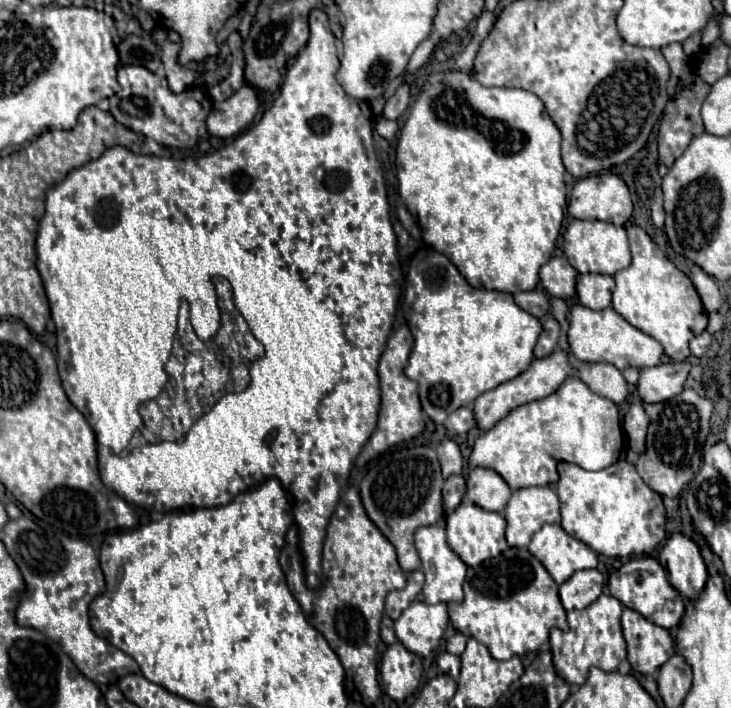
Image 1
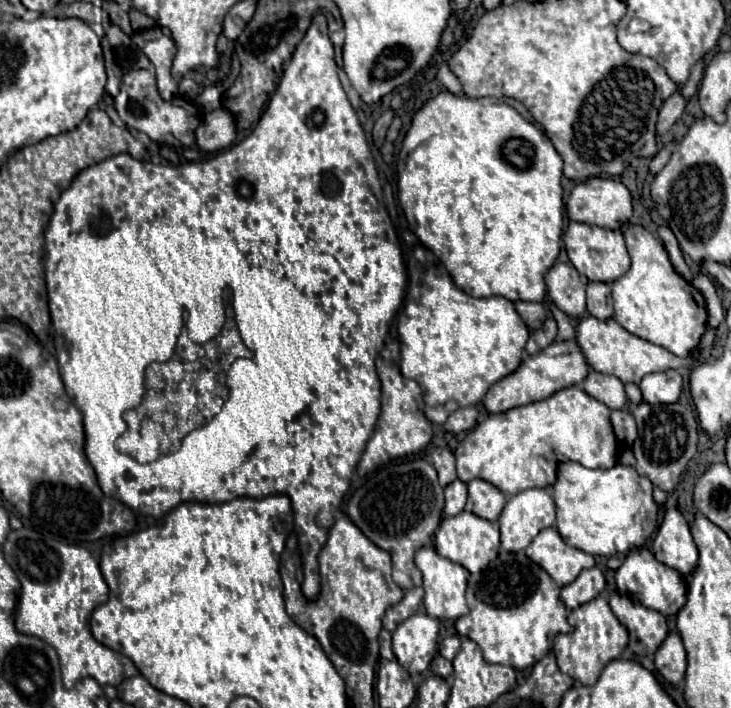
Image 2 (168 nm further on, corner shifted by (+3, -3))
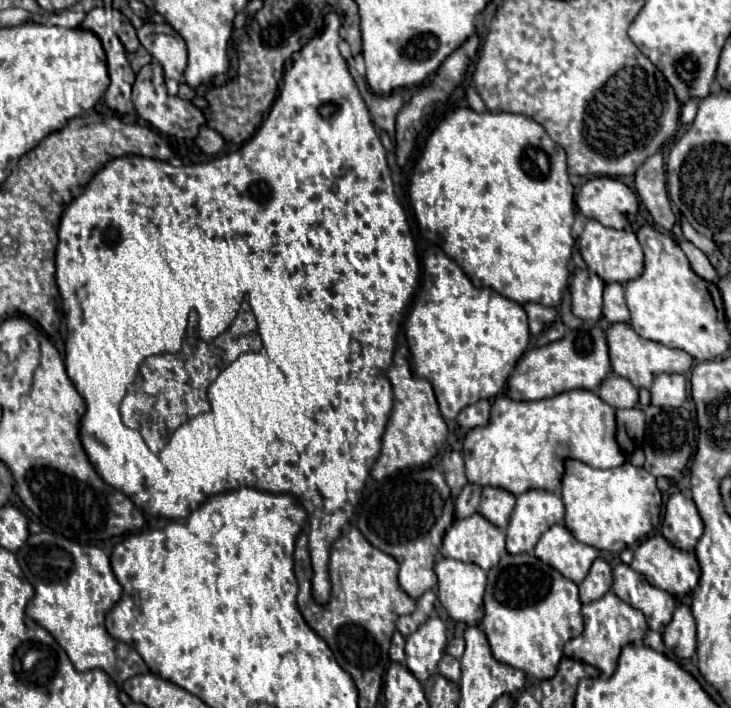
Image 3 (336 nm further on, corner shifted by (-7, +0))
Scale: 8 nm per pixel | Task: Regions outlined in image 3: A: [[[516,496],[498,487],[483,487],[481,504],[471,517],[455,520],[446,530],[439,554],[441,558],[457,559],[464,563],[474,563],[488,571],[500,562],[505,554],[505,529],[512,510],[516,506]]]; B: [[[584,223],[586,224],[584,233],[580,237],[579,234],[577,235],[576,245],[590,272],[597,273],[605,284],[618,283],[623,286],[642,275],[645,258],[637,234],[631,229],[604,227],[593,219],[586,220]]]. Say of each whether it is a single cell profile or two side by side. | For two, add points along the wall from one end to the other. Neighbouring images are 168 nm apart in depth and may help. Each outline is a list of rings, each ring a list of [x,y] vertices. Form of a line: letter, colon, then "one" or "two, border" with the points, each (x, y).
A: two, border (477, 513), (479, 512), (504, 532)
B: one

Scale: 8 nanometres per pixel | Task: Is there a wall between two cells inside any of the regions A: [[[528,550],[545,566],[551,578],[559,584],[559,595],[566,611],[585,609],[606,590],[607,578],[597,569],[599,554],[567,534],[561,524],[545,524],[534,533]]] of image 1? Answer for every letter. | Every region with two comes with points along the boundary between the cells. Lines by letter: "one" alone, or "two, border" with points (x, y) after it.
A: two, border (596, 568), (577, 570), (560, 586)

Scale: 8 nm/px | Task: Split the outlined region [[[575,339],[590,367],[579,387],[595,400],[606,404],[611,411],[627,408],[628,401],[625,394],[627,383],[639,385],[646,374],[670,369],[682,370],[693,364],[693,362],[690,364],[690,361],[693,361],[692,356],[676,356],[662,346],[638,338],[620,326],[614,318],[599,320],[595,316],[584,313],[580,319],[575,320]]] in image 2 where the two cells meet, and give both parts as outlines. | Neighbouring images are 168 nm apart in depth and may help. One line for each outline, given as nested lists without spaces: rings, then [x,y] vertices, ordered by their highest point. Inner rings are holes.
[[[584,313],[580,319],[575,320],[575,339],[582,349],[582,354],[590,369],[601,374],[616,376],[624,385],[627,383],[639,385],[646,374],[670,369],[682,370],[684,367],[688,368],[693,364],[693,362],[690,364],[690,361],[693,361],[692,356],[676,356],[662,346],[638,338],[623,326],[620,326],[614,318],[599,320],[595,316]]]
[[[590,369],[579,387],[595,400],[606,404],[611,411],[625,409],[628,406],[625,385],[616,376]]]

